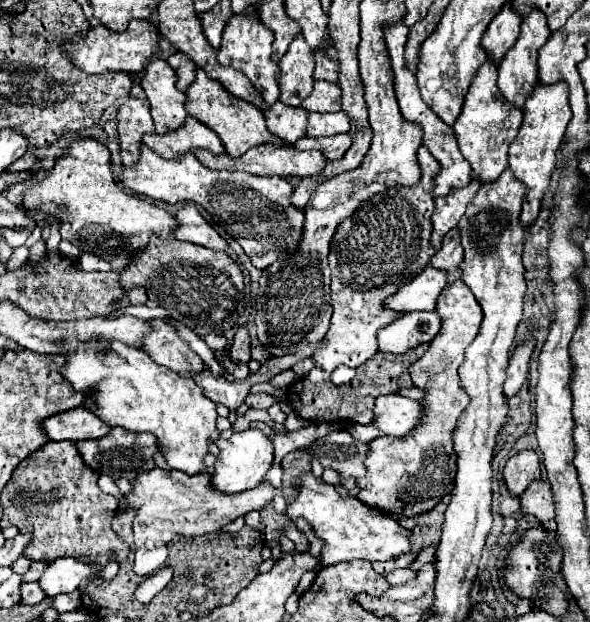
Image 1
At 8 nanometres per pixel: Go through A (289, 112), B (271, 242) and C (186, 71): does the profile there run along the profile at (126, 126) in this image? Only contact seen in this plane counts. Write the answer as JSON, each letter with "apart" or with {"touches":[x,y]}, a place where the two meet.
{"A":"apart","B":{"touches":[137,159]},"C":"apart"}

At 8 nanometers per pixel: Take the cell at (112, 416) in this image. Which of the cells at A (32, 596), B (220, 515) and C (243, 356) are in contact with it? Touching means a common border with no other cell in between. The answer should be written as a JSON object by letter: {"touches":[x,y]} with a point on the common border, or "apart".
{"A":"apart","B":{"touches":[186,473]},"C":"apart"}

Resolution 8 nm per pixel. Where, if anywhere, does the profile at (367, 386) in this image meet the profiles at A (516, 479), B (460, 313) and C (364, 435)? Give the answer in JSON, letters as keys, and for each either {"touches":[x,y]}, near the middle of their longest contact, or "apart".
{"A":"apart","B":{"touches":[411,364]},"C":{"touches":[360,424]}}

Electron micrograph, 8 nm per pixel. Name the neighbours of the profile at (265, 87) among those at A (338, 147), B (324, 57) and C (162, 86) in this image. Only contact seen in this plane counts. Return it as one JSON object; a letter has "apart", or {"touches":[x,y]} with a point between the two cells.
{"A":"apart","B":"apart","C":"apart"}

